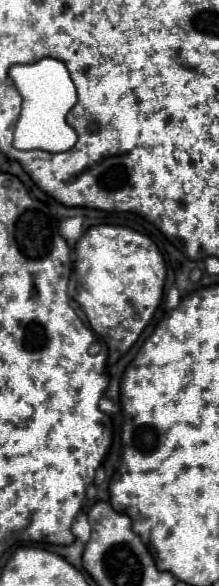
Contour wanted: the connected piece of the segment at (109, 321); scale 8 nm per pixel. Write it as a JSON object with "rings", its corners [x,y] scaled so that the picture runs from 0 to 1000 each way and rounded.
{"rings":[[[521,382],[402,389],[356,410],[338,430],[356,474],[347,512],[393,532],[411,556],[502,590],[502,618],[530,618],[630,580],[740,512],[758,474],[749,440],[676,403]]]}

